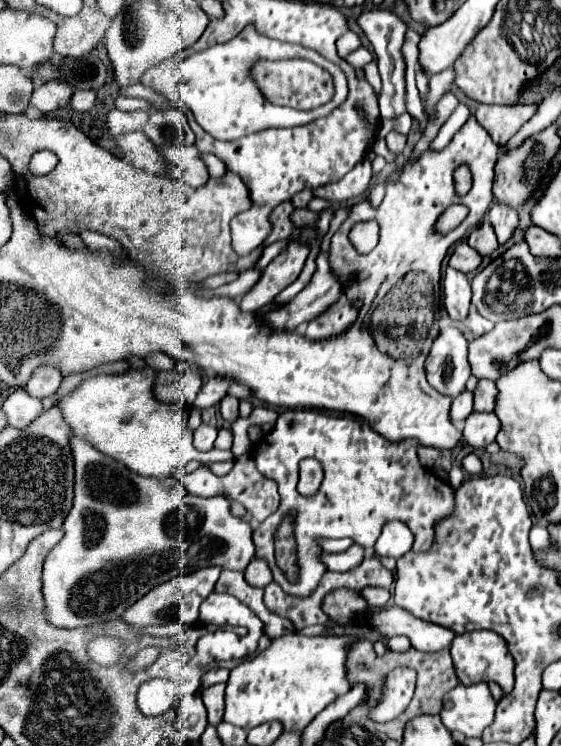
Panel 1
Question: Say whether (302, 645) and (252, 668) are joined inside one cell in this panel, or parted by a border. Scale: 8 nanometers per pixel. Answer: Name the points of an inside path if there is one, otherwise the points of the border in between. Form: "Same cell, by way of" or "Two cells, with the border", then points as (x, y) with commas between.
Same cell, by way of (306, 647), (277, 664)

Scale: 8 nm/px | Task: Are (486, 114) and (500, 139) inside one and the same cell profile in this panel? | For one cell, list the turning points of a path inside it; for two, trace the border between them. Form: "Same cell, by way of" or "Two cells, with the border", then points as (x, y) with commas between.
Same cell, by way of (502, 125)

